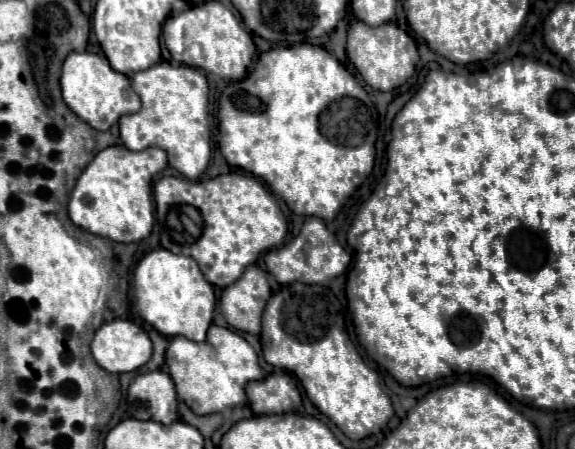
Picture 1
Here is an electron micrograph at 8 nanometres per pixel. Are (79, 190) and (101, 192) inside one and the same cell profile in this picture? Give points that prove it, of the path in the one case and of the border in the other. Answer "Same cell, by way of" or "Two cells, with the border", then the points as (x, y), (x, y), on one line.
Same cell, by way of (90, 186)

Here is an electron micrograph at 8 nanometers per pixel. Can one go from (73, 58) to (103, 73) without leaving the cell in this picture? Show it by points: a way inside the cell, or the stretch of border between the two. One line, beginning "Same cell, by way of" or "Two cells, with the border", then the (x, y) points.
Same cell, by way of (99, 62)

